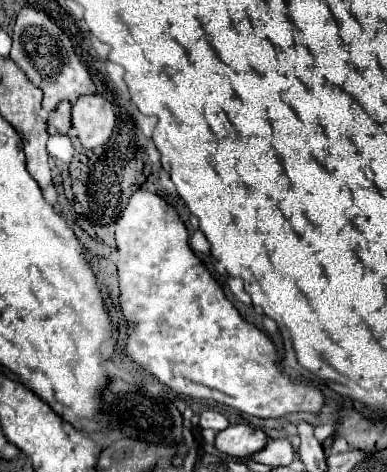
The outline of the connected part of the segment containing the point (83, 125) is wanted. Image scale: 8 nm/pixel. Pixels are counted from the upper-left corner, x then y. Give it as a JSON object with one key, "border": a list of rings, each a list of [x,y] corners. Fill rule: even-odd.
{"border":[[[86,94],[78,98],[72,108],[72,124],[84,148],[102,146],[114,132],[114,106],[100,94]]]}

